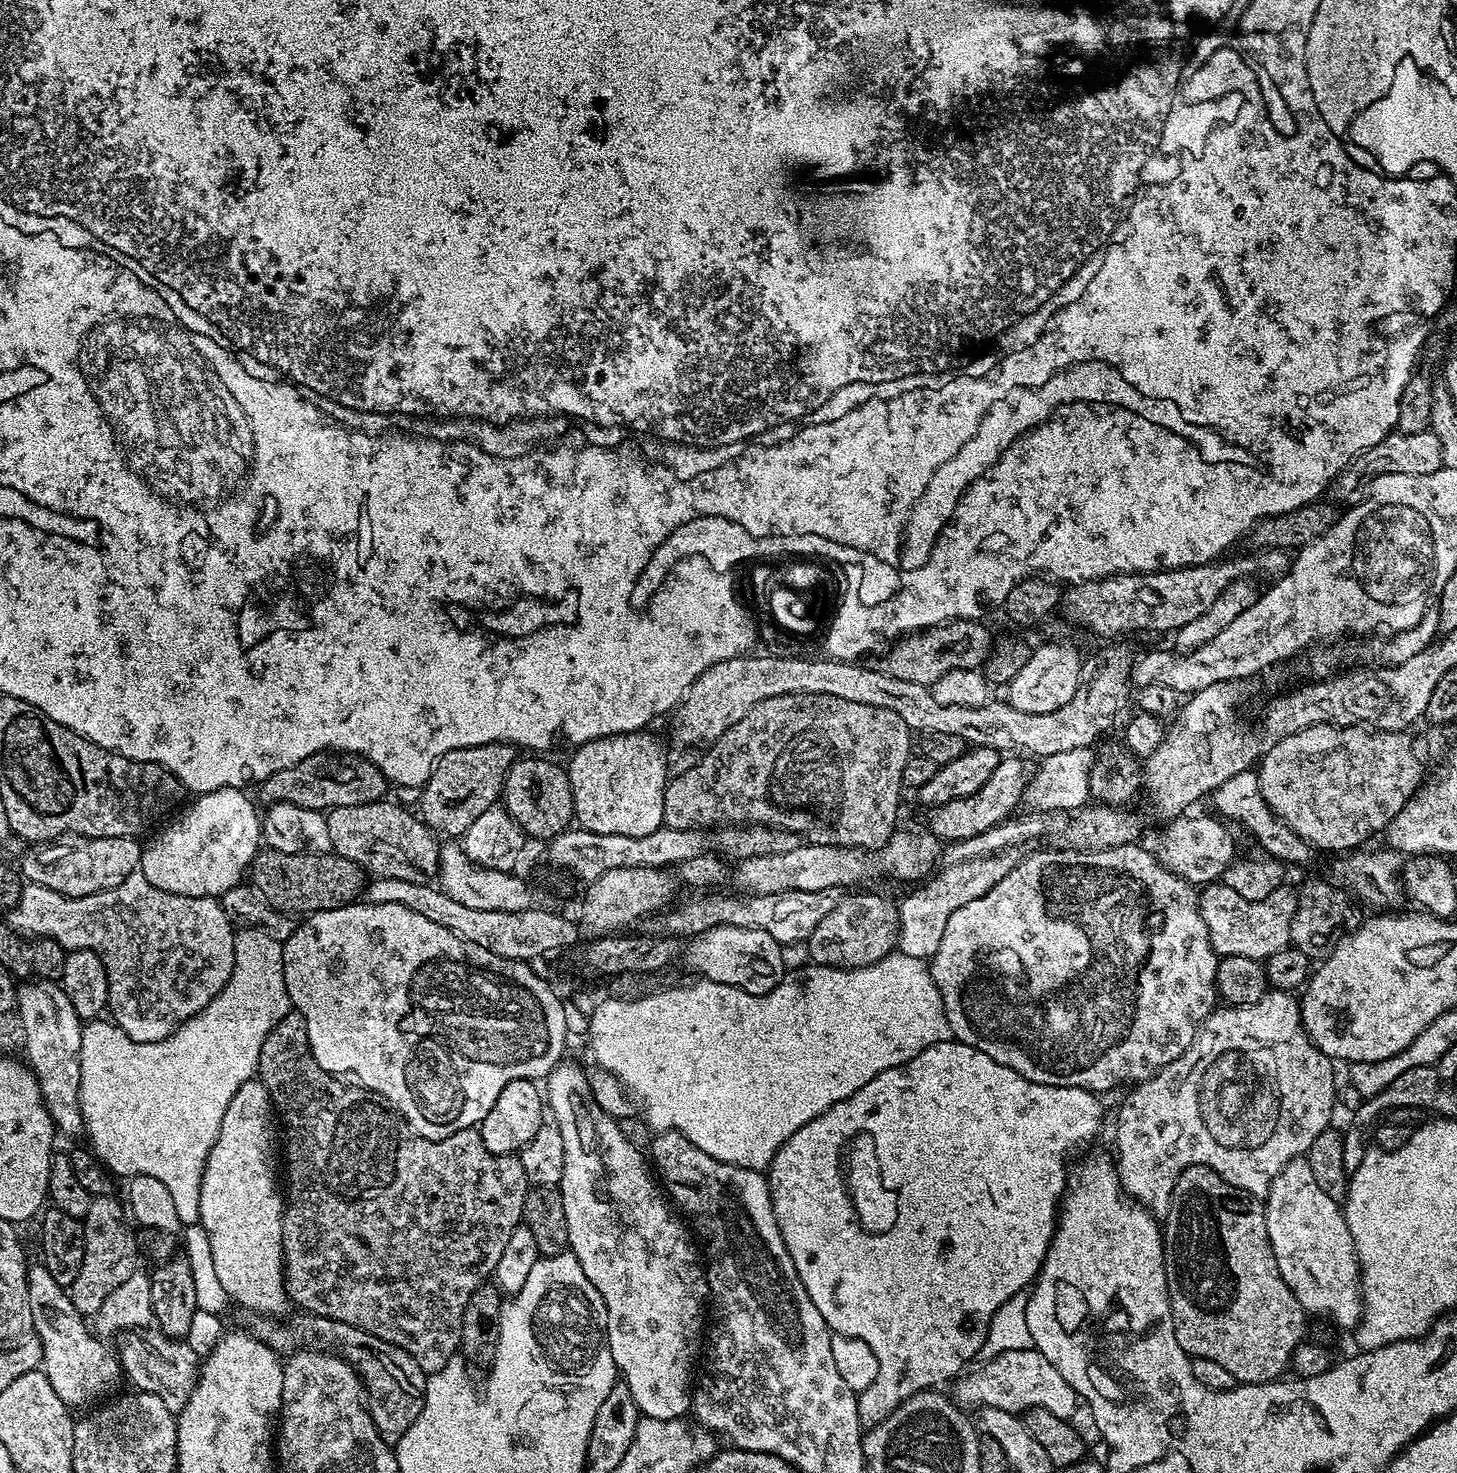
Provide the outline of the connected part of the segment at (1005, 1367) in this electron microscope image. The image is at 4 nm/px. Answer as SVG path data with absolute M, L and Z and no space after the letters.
M1033 1347L1026 1350L1006 1350L993 1360L984 1360L981 1365L977 1372L965 1371L955 1381L955 1403L965 1409L997 1407L999 1410L1023 1414L1029 1408L1045 1408L1050 1410L1050 1414L1063 1420L1070 1420L1076 1412L1076 1405L1080 1400L1073 1387L1050 1362L1046 1362L1044 1355Z

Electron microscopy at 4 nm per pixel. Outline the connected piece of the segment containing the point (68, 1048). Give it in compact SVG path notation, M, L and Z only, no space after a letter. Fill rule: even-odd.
M50 978L28 980L17 987L21 1037L24 1036L26 1062L43 1092L44 1104L61 1135L81 1135L84 1119L78 1090L81 1089L81 1048L83 1021L74 1014L64 989Z

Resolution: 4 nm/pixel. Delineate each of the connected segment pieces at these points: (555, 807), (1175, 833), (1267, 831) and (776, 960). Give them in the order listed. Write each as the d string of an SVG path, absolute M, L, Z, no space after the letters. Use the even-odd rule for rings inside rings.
M536 754L517 758L504 776L502 789L503 807L511 813L528 838L537 836L541 842L550 840L559 832L568 831L574 820L574 798L570 778L563 767Z
M1192 816L1189 820L1173 819L1169 823L1172 825L1165 830L1164 837L1160 840L1160 863L1193 886L1207 886L1219 881L1225 869L1231 868L1237 859L1234 841L1224 840L1220 844L1220 831L1226 827L1225 821L1212 816Z
M1249 770L1242 774L1234 774L1234 778L1222 782L1222 786L1218 786L1218 790L1212 793L1210 803L1217 808L1215 811L1225 821L1237 820L1268 851L1265 853L1271 859L1291 866L1291 864L1304 864L1314 855L1312 845L1307 844L1294 830L1290 830L1290 826L1278 819L1270 810L1270 806L1260 793L1260 778L1255 771Z
M714 926L691 937L692 944L683 949L682 961L697 977L714 982L722 982L726 986L734 986L738 990L746 990L755 996L766 994L778 986L784 977L785 949L766 930L754 930L742 926Z

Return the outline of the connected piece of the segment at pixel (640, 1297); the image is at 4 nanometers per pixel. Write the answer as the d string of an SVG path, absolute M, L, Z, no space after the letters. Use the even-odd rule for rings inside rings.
M561 1062L557 1064L556 1069L546 1077L546 1085L548 1084L548 1092L546 1088L546 1108L562 1134L562 1142L566 1145L564 1177L560 1180L558 1187L562 1194L562 1206L566 1206L568 1246L572 1255L578 1258L586 1278L590 1278L590 1282L594 1282L594 1290L598 1290L598 1294L602 1294L604 1305L608 1311L610 1354L614 1358L616 1371L622 1377L622 1382L630 1388L641 1417L649 1416L659 1420L678 1420L687 1417L692 1407L688 1379L692 1376L692 1359L696 1356L696 1347L699 1344L701 1347L702 1344L702 1329L706 1324L706 1297L709 1295L708 1282L705 1279L705 1265L698 1259L698 1248L694 1243L694 1236L689 1225L670 1207L661 1185L656 1180L655 1182L652 1181L652 1178L654 1179L653 1173L650 1168L650 1173L648 1173L648 1168L644 1165L645 1153L641 1149L630 1146L630 1142L626 1142L618 1120L597 1104L594 1088L590 1083L590 1076L588 1078L587 1074L578 1065L568 1063Z

